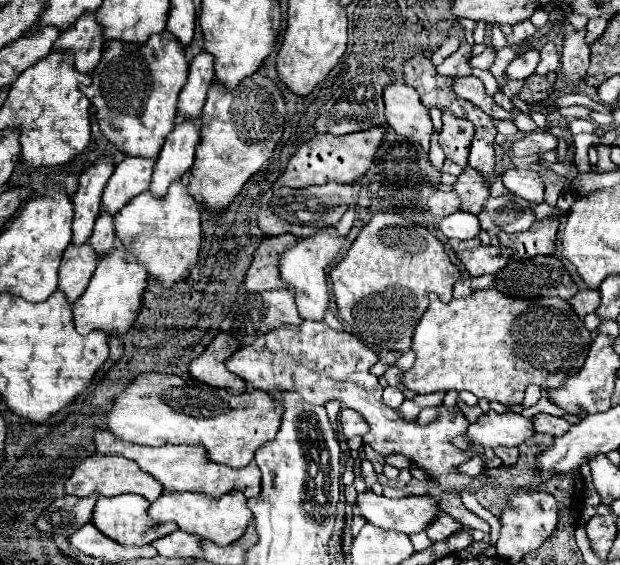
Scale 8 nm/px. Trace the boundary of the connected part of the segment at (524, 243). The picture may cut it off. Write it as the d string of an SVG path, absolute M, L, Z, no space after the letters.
M543 219L535 221L531 229L523 233L501 233L499 243L503 247L515 249L515 259L531 259L533 255L549 255L555 251L555 239L557 239L559 219Z

